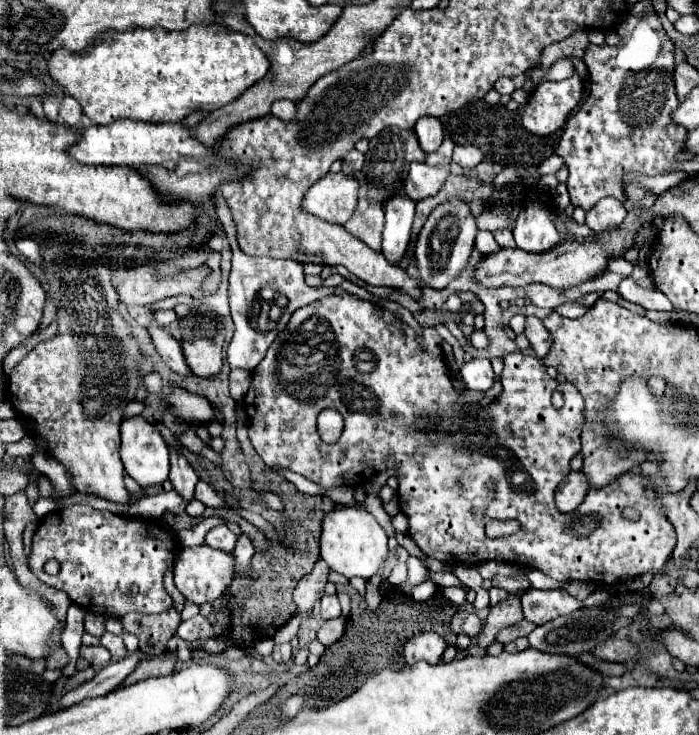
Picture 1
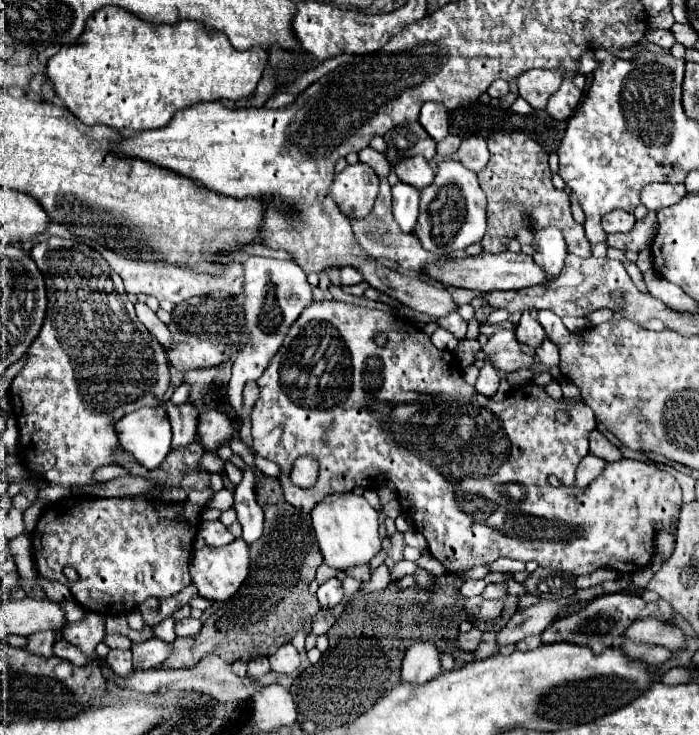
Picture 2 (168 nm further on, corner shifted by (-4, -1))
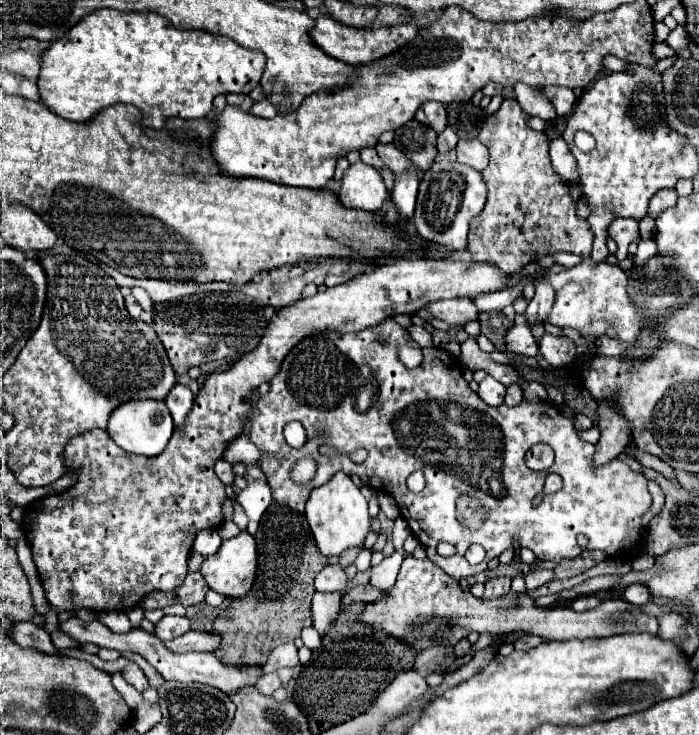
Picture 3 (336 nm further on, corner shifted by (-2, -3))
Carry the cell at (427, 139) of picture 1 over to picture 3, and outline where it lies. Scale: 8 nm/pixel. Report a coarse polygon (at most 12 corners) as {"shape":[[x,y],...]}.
{"shape":[[437,101],[423,103],[415,119],[437,133],[447,127],[445,107]]}

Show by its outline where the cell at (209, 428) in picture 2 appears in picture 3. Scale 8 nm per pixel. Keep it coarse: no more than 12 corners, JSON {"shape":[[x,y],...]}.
{"shape":[[247,435],[237,437],[225,451],[231,465],[259,465],[261,451]]}

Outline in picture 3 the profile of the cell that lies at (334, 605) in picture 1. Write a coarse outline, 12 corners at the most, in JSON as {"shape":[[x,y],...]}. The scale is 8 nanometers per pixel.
{"shape":[[327,565],[317,577],[317,591],[343,591],[347,573]]}

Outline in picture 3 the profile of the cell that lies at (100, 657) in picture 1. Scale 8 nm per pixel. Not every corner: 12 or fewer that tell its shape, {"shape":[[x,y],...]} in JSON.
{"shape":[[13,623],[11,639],[55,655],[49,633],[33,623]]}

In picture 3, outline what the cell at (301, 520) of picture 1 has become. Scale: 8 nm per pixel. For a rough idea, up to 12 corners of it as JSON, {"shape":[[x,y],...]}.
{"shape":[[279,503],[255,533],[259,573],[215,619],[237,667],[265,665],[311,625],[327,565],[307,519]]}

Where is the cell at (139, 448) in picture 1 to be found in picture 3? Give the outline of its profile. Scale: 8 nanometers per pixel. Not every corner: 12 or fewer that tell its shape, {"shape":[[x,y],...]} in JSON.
{"shape":[[163,401],[111,411],[107,433],[125,451],[155,457],[173,435]]}

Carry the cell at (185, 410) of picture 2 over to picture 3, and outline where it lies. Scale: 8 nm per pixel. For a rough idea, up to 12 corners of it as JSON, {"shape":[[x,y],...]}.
{"shape":[[177,383],[165,397],[175,425],[183,425],[193,393]]}

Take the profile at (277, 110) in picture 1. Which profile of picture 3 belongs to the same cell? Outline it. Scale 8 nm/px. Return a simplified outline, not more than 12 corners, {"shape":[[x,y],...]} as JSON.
{"shape":[[267,99],[253,103],[251,113],[257,117],[275,117],[275,109]]}

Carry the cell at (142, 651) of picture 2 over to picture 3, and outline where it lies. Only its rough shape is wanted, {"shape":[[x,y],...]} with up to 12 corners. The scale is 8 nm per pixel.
{"shape":[[187,631],[165,641],[171,651],[217,651],[221,635]]}

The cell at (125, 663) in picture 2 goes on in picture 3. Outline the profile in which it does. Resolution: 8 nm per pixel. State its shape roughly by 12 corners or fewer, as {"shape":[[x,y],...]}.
{"shape":[[127,663],[123,677],[137,691],[149,687],[145,673],[135,665]]}

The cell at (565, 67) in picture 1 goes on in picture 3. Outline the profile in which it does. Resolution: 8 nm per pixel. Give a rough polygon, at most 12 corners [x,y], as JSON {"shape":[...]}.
{"shape":[[607,55],[603,67],[609,71],[625,71],[629,63]]}

